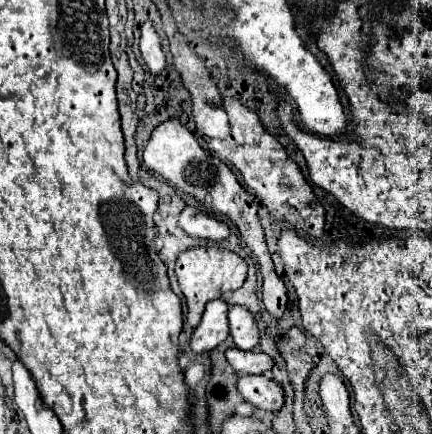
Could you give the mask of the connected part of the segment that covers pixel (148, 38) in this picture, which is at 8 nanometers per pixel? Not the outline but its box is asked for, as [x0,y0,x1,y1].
[139,20,165,76]

